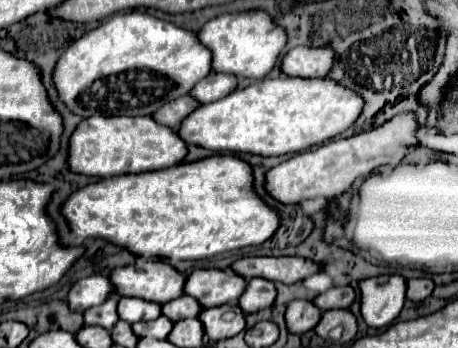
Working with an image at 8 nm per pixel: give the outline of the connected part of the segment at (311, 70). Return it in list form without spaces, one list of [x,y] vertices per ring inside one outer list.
[[[298,46],[284,56],[282,72],[286,76],[324,78],[330,74],[334,60],[336,60],[336,50],[332,46],[322,46],[322,48]]]

